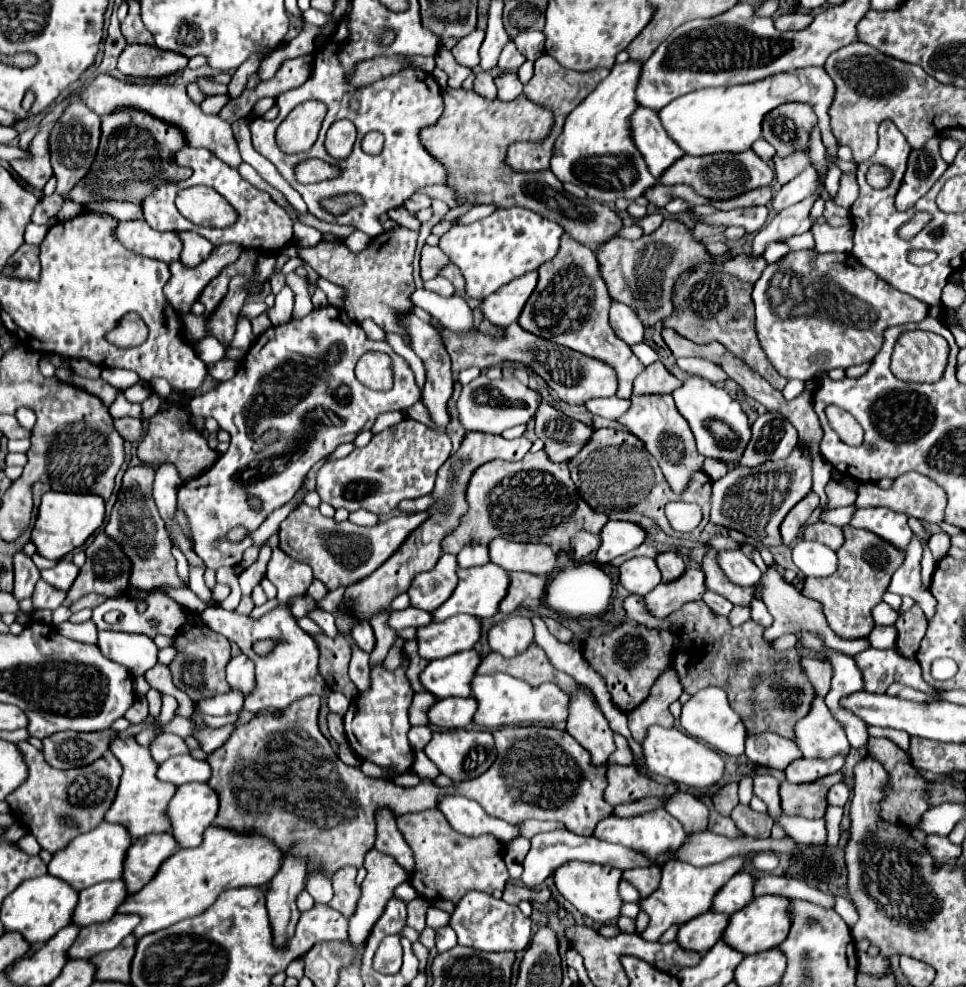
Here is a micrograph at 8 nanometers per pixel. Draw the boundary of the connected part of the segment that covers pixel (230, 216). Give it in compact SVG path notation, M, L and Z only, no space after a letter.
M206 186L180 190L176 196L176 206L190 222L200 226L224 228L234 222L234 208L230 208L220 194Z

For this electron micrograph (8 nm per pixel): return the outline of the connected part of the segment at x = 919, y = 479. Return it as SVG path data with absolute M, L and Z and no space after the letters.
M906 472L906 474L902 474L900 478L894 480L894 486L890 490L884 490L878 484L858 484L856 504L860 504L860 506L886 506L886 508L894 508L896 512L916 516L924 522L940 524L940 522L944 522L946 492L934 480L930 480L928 476L918 474L918 472Z

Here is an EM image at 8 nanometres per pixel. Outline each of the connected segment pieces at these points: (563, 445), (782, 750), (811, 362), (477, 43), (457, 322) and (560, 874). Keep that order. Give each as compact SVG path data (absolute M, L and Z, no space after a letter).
M548 402L540 404L534 420L536 436L544 440L544 450L554 462L566 462L570 456L576 456L592 432L590 426L564 416Z
M762 732L756 736L748 736L746 756L758 766L786 770L790 762L802 758L802 752L792 740L786 740L772 732Z
M812 250L792 252L780 262L768 264L754 284L752 300L756 306L758 340L768 360L780 375L803 382L814 379L821 372L870 362L872 356L882 348L886 328L908 322L922 322L928 316L928 306L924 302L898 292L866 266L858 264L852 254L814 256Z
M476 28L474 32L470 32L468 36L464 36L464 38L452 48L454 58L456 58L462 66L476 68L478 62L480 62L478 50L480 50L480 46L482 46L482 40L484 40L484 30Z
M420 288L412 294L412 300L418 308L424 308L444 328L448 328L450 332L454 332L458 336L466 336L474 330L472 310L470 310L468 302L462 296L442 298L434 292Z
M570 862L562 864L554 872L554 884L558 892L582 914L592 918L594 922L600 924L610 924L620 918L620 908L622 908L622 898L618 894L618 884L622 880L622 870L602 866L602 864L588 864L588 862Z

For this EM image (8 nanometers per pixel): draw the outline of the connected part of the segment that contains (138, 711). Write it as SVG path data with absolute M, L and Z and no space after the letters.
M138 696L132 704L132 708L124 714L124 718L130 720L132 724L140 724L146 716L148 716L148 702L146 702L144 696Z

